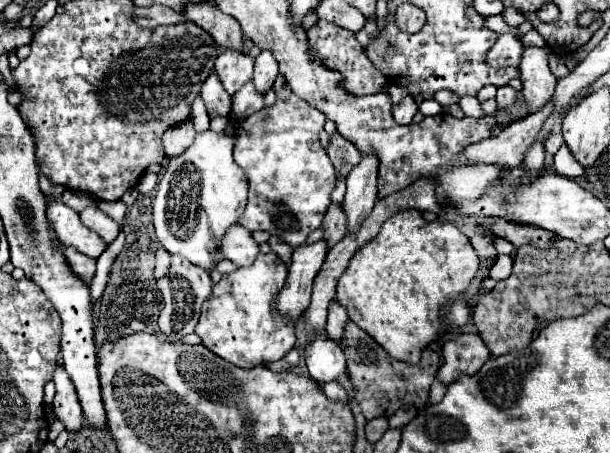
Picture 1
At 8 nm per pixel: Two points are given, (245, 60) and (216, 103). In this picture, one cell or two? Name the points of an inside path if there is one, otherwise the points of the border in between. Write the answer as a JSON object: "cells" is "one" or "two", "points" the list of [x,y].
{"cells":"two","points":[[214,72],[219,76],[225,91],[232,96]]}

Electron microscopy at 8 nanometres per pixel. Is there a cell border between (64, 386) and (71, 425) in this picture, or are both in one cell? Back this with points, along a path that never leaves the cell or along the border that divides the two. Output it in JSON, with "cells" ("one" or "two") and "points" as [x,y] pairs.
{"cells":"one","points":[[65,411],[68,420]]}

